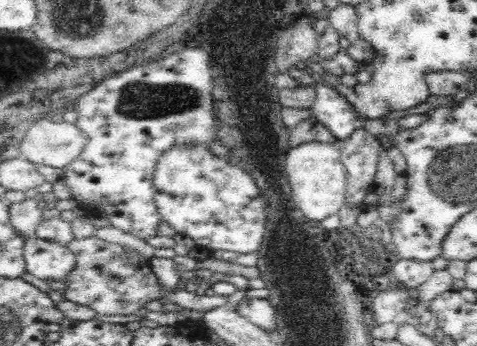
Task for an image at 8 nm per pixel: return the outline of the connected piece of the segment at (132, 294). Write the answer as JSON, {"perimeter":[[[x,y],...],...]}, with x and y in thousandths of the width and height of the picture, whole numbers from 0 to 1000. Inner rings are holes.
{"perimeter":[[[199,676],[184,688],[155,688],[140,714],[157,734],[157,775],[136,798],[138,838],[132,858],[157,879],[166,876],[193,890],[203,913],[283,908],[314,867],[329,867],[344,855],[350,855],[358,876],[417,902],[478,879],[474,855],[411,853],[388,841],[379,827],[371,827],[365,841],[350,841],[346,829],[333,821],[308,746],[283,723],[208,691]]]}

